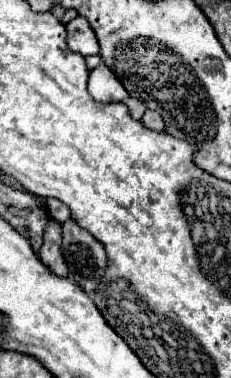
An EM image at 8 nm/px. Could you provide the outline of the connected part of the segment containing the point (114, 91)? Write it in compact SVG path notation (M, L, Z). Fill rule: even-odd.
M98 64L90 72L88 92L98 102L122 102L122 100L128 98L128 92L122 88L118 78L104 64Z

